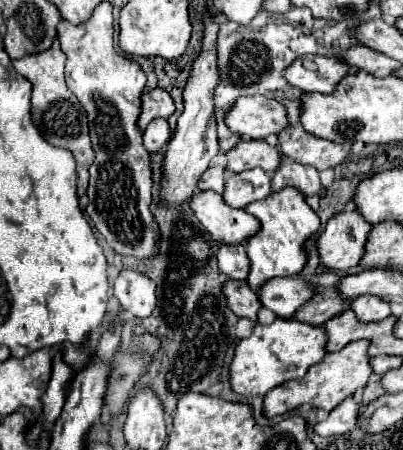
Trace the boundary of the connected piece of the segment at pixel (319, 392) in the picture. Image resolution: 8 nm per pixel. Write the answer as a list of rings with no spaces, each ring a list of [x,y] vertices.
[[[350,342],[348,346],[344,346],[338,352],[328,352],[324,356],[324,360],[320,364],[310,366],[310,370],[306,372],[304,378],[300,380],[290,380],[286,384],[280,384],[278,388],[270,390],[270,394],[266,394],[264,398],[264,414],[268,418],[284,414],[288,410],[294,410],[302,404],[312,404],[314,408],[322,408],[322,410],[334,410],[344,398],[352,396],[356,390],[364,388],[372,376],[370,372],[370,356],[366,354],[370,342]]]

